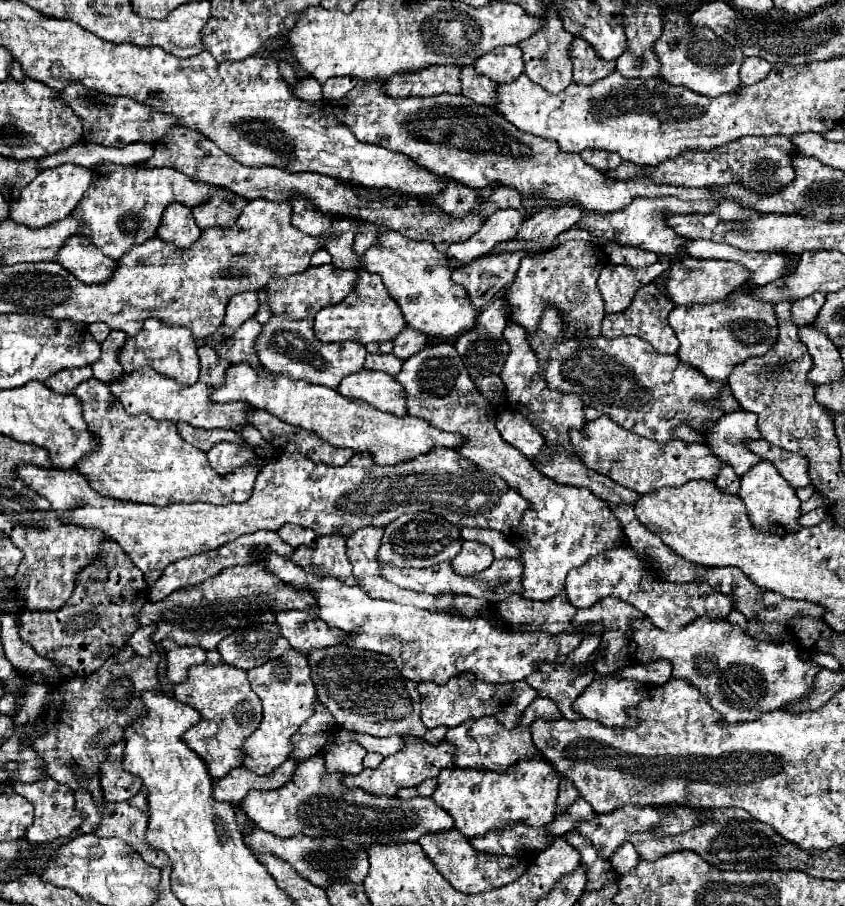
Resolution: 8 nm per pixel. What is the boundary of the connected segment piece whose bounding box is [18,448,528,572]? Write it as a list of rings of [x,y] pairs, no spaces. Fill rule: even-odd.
[[[432,448],[430,454],[396,466],[378,466],[370,452],[354,454],[344,466],[318,464],[300,452],[282,452],[274,458],[274,462],[262,468],[252,496],[242,504],[228,506],[202,502],[170,506],[122,502],[100,496],[90,488],[82,474],[72,470],[44,470],[24,464],[18,472],[20,480],[44,496],[62,520],[82,528],[102,530],[108,538],[122,546],[134,566],[142,572],[164,570],[180,558],[216,550],[242,534],[256,530],[278,530],[288,522],[310,528],[316,534],[350,536],[358,528],[386,528],[402,514],[428,510],[458,528],[490,528],[510,536],[528,508],[528,502],[514,488],[508,488],[504,478],[482,472],[450,448]],[[80,502],[84,502],[84,506],[76,508]]]

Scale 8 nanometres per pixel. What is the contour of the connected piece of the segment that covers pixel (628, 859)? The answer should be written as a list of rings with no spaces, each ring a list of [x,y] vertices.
[[[622,844],[614,852],[610,862],[612,862],[612,866],[614,866],[614,870],[618,874],[628,874],[632,868],[636,868],[636,864],[640,862],[640,856],[638,856],[638,852],[636,852],[636,848],[632,844]]]

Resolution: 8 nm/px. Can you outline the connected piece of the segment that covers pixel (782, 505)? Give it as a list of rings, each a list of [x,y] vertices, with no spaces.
[[[768,460],[758,462],[754,468],[748,470],[748,474],[742,478],[742,486],[740,486],[740,494],[738,494],[748,510],[748,516],[754,524],[754,528],[758,530],[766,530],[778,536],[786,536],[790,532],[798,532],[800,524],[800,500],[794,492],[794,488],[780,476],[780,472],[768,464]]]

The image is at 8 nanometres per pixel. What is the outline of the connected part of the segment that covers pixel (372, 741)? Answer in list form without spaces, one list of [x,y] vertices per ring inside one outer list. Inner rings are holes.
[[[358,734],[354,736],[358,740],[358,744],[362,744],[368,752],[378,752],[384,758],[392,756],[396,752],[400,752],[404,748],[404,738],[402,736],[388,736],[388,738],[374,738],[368,734]]]

